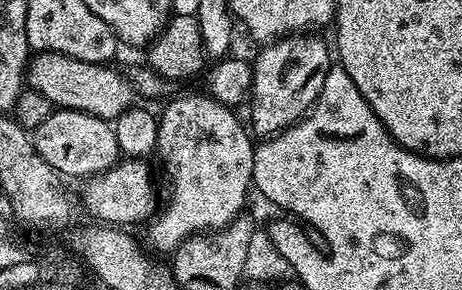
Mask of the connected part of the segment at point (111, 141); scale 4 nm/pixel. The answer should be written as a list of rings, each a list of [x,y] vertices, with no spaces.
[[[55,109],[51,112],[49,119],[33,130],[33,140],[41,159],[45,159],[45,163],[49,163],[49,167],[53,167],[64,178],[95,177],[106,169],[112,169],[121,157],[112,122],[72,109]]]

